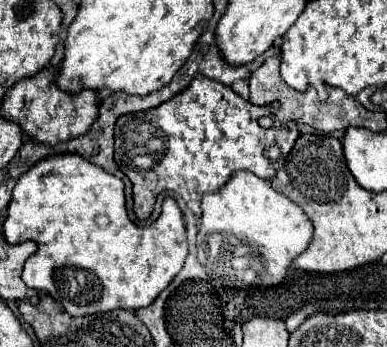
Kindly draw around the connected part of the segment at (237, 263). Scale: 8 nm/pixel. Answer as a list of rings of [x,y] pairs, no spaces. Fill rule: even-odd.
[[[241,170],[229,182],[201,200],[201,224],[197,234],[197,260],[207,272],[207,282],[227,288],[275,286],[295,256],[299,256],[313,236],[313,226],[305,212],[287,196],[275,192],[267,180]]]

